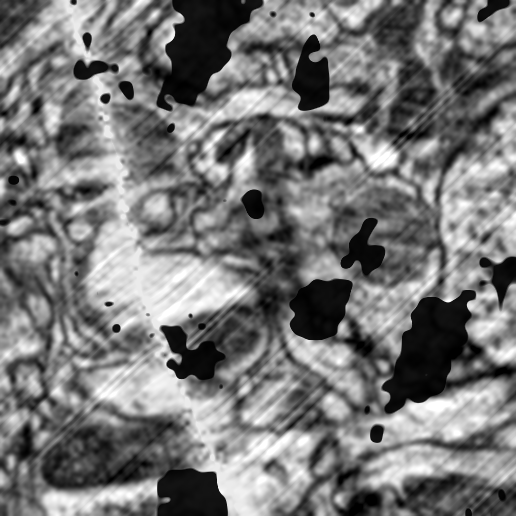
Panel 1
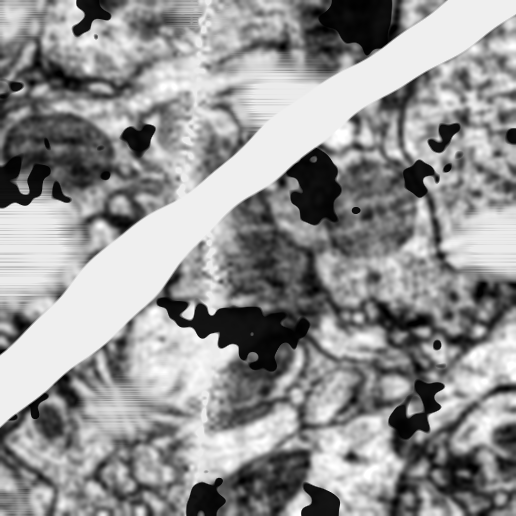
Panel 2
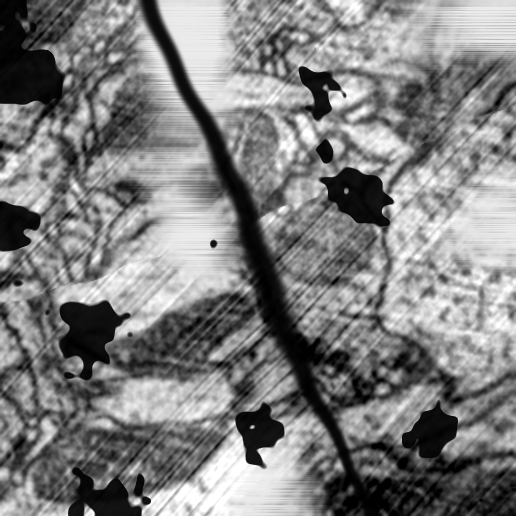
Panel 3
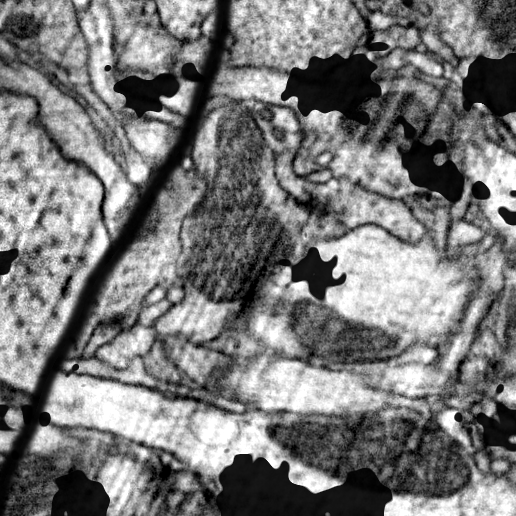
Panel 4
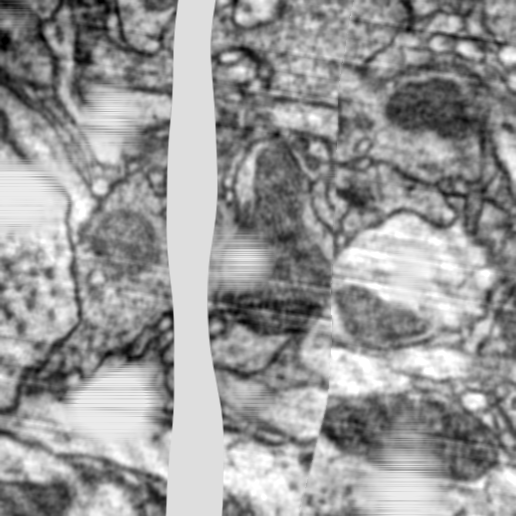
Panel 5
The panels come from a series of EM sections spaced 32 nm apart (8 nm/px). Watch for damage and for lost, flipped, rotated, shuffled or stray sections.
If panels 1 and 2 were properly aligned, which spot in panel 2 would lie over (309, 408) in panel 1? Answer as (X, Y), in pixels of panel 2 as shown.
(368, 394)

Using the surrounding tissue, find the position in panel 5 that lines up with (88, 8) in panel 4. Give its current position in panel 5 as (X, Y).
(53, 22)

